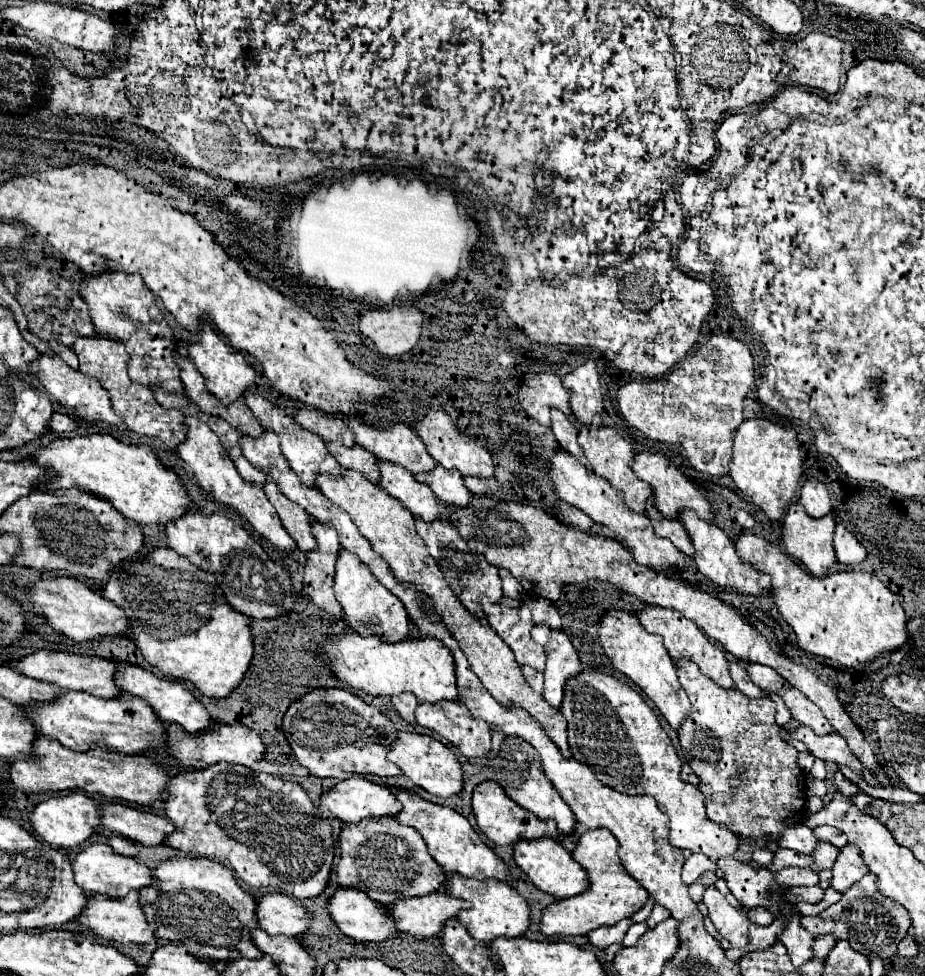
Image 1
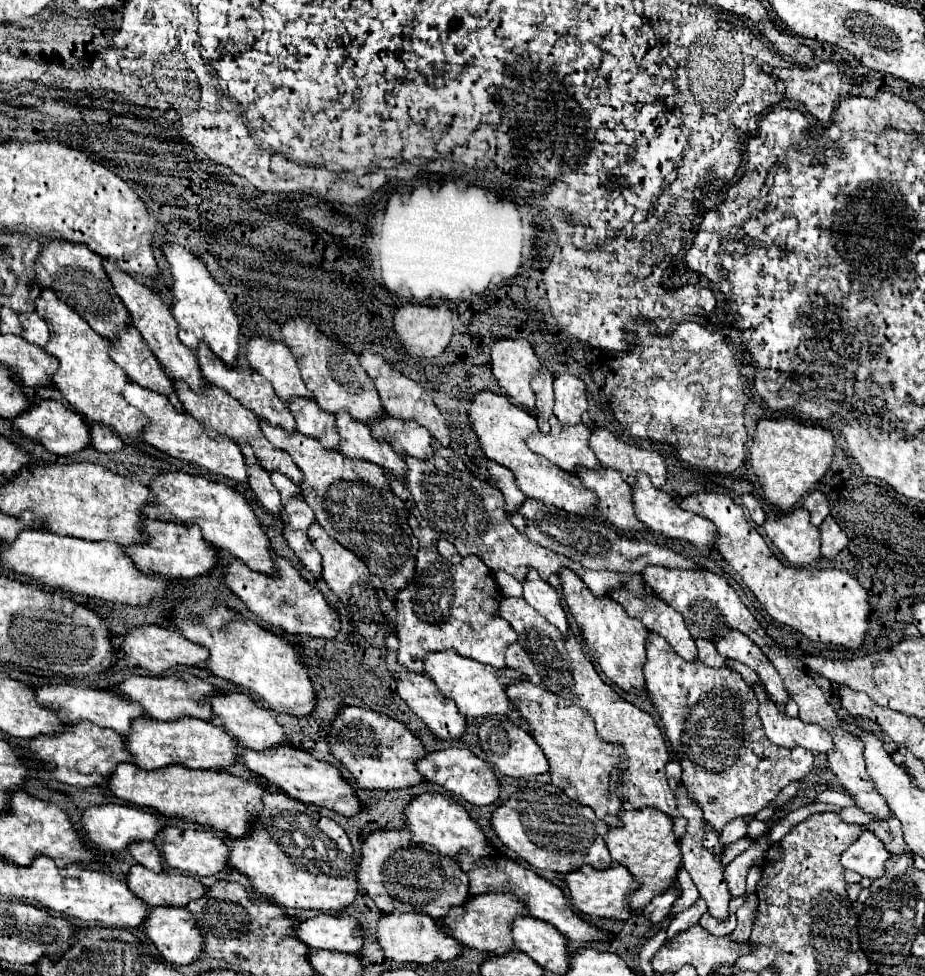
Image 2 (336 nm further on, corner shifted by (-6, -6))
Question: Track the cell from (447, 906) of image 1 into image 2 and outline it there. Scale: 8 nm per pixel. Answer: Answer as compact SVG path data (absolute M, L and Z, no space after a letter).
M482 894L472 896L466 904L452 906L448 916L440 920L440 926L448 930L448 936L454 938L460 946L476 948L480 952L488 954L506 954L506 950L512 950L512 936L510 936L510 922L514 916L524 914L524 906L518 898L512 894Z

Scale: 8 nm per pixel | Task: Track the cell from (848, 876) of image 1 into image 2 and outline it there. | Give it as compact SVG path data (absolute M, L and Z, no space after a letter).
M862 832L860 838L840 856L840 862L844 868L854 870L864 878L876 880L884 874L884 862L888 858L890 852L884 848L882 840L878 840L872 832Z

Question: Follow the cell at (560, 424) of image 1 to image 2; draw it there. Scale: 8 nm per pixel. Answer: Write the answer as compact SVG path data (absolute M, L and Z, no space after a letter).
M542 368L532 382L532 390L536 392L536 420L538 426L544 434L550 434L550 424L548 418L552 416L552 408L554 408L554 376Z

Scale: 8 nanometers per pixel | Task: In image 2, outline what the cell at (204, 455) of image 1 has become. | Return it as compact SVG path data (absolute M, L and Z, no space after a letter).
M130 382L122 394L124 394L128 404L136 406L142 414L146 414L150 418L152 424L144 432L144 440L148 444L152 444L154 448L158 448L164 454L188 460L188 462L198 464L200 468L206 468L206 470L210 470L214 474L226 476L226 478L236 480L236 482L248 482L246 460L242 458L242 450L240 450L240 446L236 446L236 442L230 442L230 438L222 438L222 436L216 438L216 440L208 438L204 426L196 418L192 418L190 414L174 410L174 406L170 404L168 396L164 396L164 394L140 388L134 382Z

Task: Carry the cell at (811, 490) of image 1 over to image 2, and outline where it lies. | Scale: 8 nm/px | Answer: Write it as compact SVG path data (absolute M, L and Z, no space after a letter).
M814 490L808 494L808 498L804 500L804 508L812 514L812 524L820 526L824 522L824 518L830 514L830 506L826 496L820 490Z

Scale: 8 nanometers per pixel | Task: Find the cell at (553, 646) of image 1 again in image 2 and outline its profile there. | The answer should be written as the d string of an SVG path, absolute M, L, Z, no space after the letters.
M530 570L524 586L524 600L538 612L542 614L552 626L556 626L562 634L568 632L568 620L566 614L560 606L560 598L556 590L544 582L534 570Z

